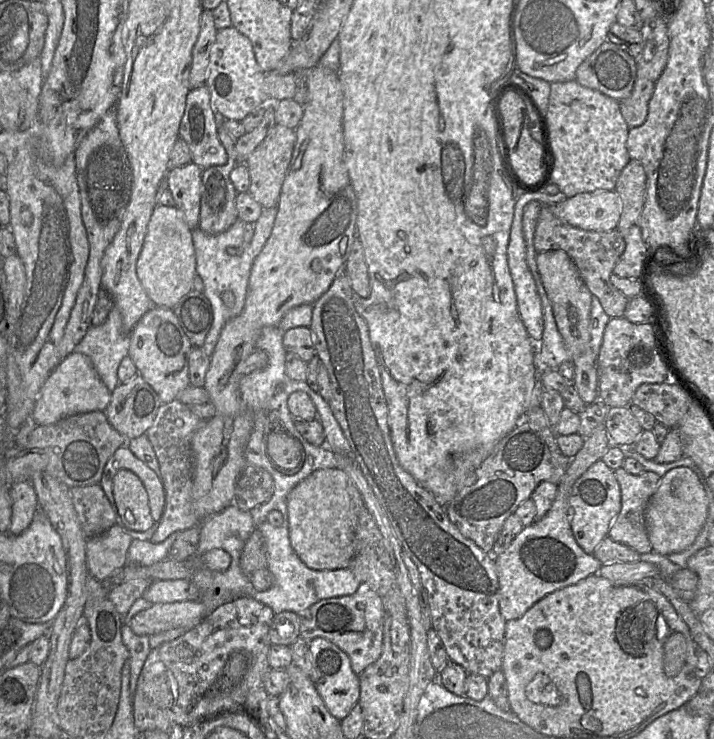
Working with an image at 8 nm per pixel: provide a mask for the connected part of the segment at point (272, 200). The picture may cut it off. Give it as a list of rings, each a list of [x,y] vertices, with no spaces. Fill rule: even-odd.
[[[275,124],[263,141],[256,147],[246,160],[250,174],[249,193],[263,208],[277,206],[282,185],[296,144],[296,131],[285,126]]]

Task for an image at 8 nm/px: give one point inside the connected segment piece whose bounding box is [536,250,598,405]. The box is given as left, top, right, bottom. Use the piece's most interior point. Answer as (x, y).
(570, 298)

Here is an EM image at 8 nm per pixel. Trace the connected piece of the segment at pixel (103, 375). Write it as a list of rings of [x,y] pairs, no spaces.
[[[113,307],[103,324],[88,328],[74,351],[90,358],[101,381],[112,392],[120,384],[118,367],[128,356],[129,342],[130,334],[123,332],[120,312]]]

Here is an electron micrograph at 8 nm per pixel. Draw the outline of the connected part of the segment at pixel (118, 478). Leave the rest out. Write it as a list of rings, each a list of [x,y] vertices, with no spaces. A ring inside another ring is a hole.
[[[119,470],[113,477],[112,492],[124,528],[145,532],[155,527],[146,489],[135,473]]]

